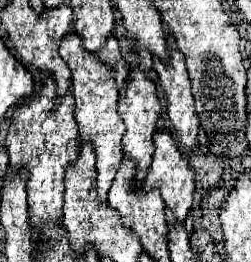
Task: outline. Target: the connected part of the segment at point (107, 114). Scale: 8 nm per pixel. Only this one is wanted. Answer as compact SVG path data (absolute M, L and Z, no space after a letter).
M73 31L61 41L59 55L71 69L71 85L73 85L73 97L75 97L75 121L79 125L79 143L91 143L95 157L97 157L97 195L99 201L107 201L109 187L113 185L113 177L123 161L121 153L121 137L125 133L125 125L121 123L121 117L117 115L117 89L111 69L101 63L93 53L87 53L81 45L79 35Z

